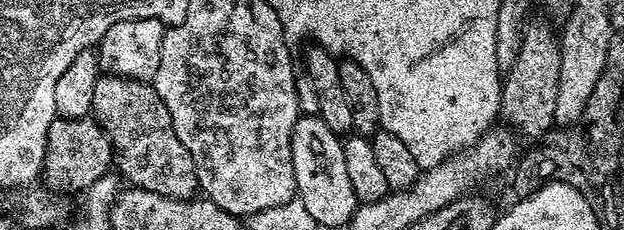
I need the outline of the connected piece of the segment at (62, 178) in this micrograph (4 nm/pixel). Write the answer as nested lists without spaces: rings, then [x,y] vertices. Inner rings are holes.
[[[92,118],[56,119],[49,127],[49,143],[45,150],[44,187],[58,193],[84,193],[99,178],[109,175],[115,164],[115,153],[109,136]]]

